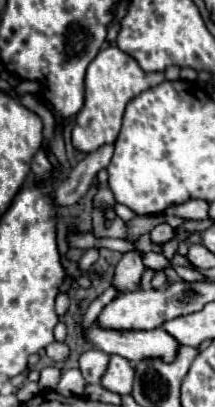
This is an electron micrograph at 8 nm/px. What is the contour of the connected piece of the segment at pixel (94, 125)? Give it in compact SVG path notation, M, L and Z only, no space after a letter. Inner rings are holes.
M116 45L102 49L86 71L86 101L82 111L76 115L76 125L72 129L74 147L82 153L90 153L102 147L104 143L114 143L120 133L120 125L128 101L134 99L138 93L160 85L162 81L164 81L164 73L144 71L134 61L134 57L122 53Z

